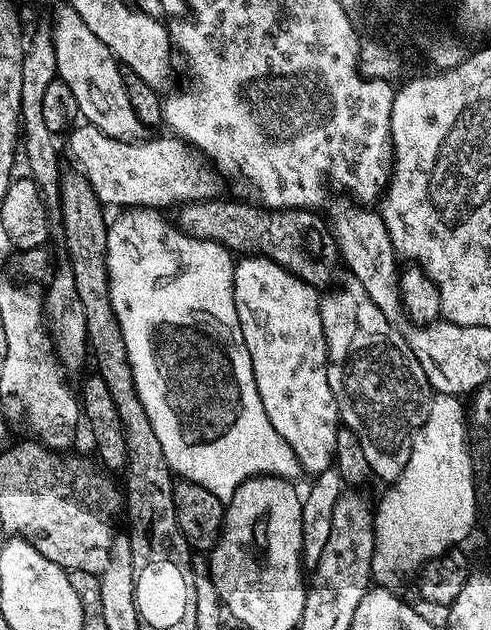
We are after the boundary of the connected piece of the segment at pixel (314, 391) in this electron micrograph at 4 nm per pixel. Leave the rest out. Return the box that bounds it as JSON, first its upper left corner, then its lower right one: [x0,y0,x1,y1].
[234,257,340,477]

